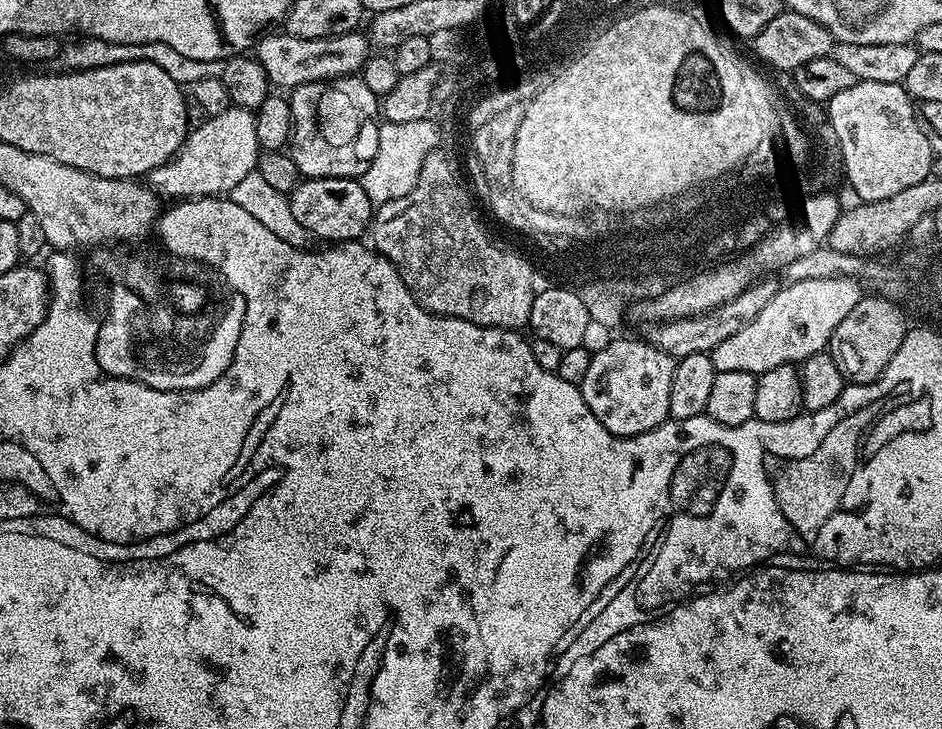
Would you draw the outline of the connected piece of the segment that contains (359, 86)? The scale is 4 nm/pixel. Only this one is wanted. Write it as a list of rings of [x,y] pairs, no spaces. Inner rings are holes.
[[[350,75],[350,76],[342,76],[338,77],[335,80],[327,81],[327,83],[322,81],[314,81],[309,84],[298,85],[295,88],[291,89],[290,99],[288,100],[289,112],[292,115],[292,135],[290,137],[290,155],[292,161],[294,162],[294,166],[298,166],[298,170],[300,171],[301,177],[304,178],[315,178],[317,176],[347,176],[349,178],[360,178],[363,177],[364,172],[370,166],[370,162],[374,162],[374,154],[378,152],[378,134],[380,133],[380,124],[378,123],[378,98],[375,94],[370,90],[370,86],[366,86],[366,82],[359,75]]]

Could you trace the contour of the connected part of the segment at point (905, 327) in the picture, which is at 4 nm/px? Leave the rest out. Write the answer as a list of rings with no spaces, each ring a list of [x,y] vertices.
[[[868,294],[838,323],[832,340],[827,344],[827,351],[831,352],[834,362],[838,362],[838,370],[842,370],[845,381],[869,384],[882,375],[890,358],[898,354],[898,346],[902,346],[904,335],[910,330],[910,324],[904,321],[904,316],[905,309],[894,300]]]

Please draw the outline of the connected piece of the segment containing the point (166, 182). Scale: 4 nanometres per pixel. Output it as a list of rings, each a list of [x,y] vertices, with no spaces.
[[[229,106],[225,112],[218,114],[217,116],[209,116],[201,119],[201,124],[191,129],[188,133],[188,137],[184,139],[184,145],[172,155],[167,162],[160,168],[156,168],[153,172],[149,172],[146,180],[150,185],[153,192],[159,194],[161,197],[167,198],[167,196],[176,196],[172,198],[199,198],[202,196],[220,196],[221,194],[231,193],[234,186],[238,186],[238,182],[242,182],[242,178],[246,178],[246,174],[257,171],[258,161],[260,159],[261,147],[258,142],[258,136],[256,134],[256,113],[250,108],[237,108],[235,106]]]

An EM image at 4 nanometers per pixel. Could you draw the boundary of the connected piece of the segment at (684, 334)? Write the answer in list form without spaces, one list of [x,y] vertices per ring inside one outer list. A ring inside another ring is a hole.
[[[775,281],[773,283],[760,283],[762,282],[754,282],[745,292],[738,294],[738,298],[734,298],[709,312],[703,312],[690,318],[673,320],[670,323],[651,325],[647,329],[647,332],[649,331],[648,336],[646,335],[647,341],[677,361],[690,354],[712,353],[720,342],[733,337],[744,326],[749,326],[750,322],[754,321],[754,318],[758,317],[758,314],[761,314],[762,310],[769,305],[770,300],[774,298],[778,289],[777,283]]]

